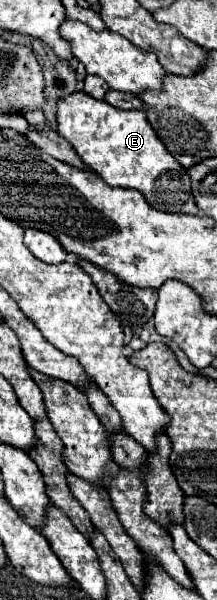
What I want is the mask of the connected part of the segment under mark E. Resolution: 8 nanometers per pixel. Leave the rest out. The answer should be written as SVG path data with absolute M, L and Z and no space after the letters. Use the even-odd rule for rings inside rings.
M73 92L57 102L57 132L109 186L135 188L161 212L199 214L185 168L163 146L147 122L145 110L119 110L85 92Z

